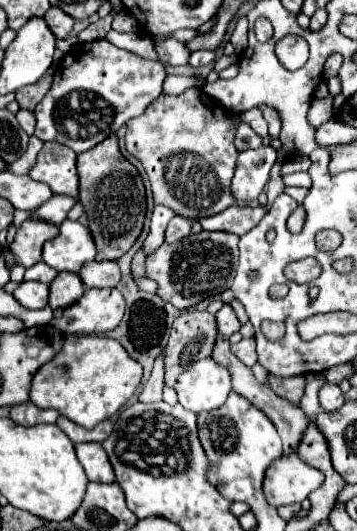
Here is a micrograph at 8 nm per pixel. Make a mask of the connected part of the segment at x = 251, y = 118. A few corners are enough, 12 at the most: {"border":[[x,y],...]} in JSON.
{"border":[[260,108],[236,116],[260,136],[268,136],[266,120]]}

